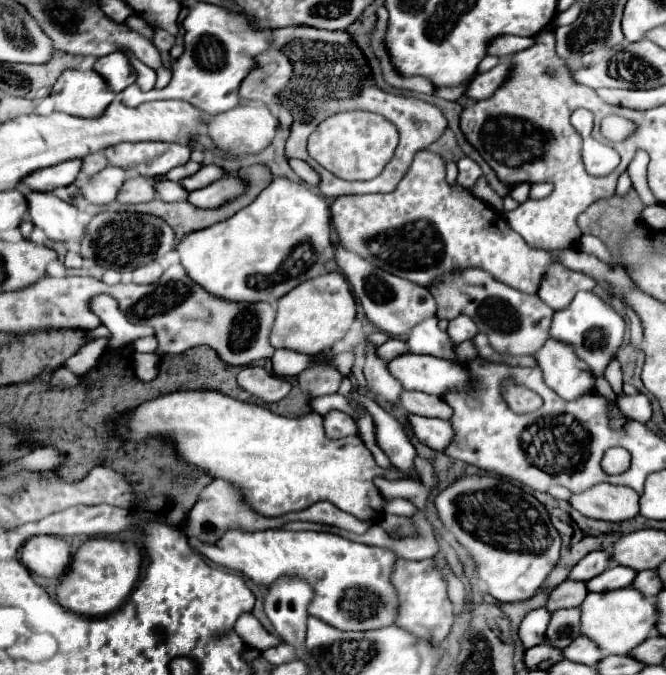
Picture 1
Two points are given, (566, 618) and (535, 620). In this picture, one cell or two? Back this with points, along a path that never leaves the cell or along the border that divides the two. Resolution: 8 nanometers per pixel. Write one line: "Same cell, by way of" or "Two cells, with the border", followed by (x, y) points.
Two cells, with the border (543, 644), (543, 638), (545, 637), (545, 632), (548, 623), (550, 622), (551, 614)

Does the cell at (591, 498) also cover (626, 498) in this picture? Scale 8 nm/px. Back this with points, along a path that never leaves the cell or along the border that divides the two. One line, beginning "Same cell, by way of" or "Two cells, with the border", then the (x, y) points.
Same cell, by way of (621, 501)

